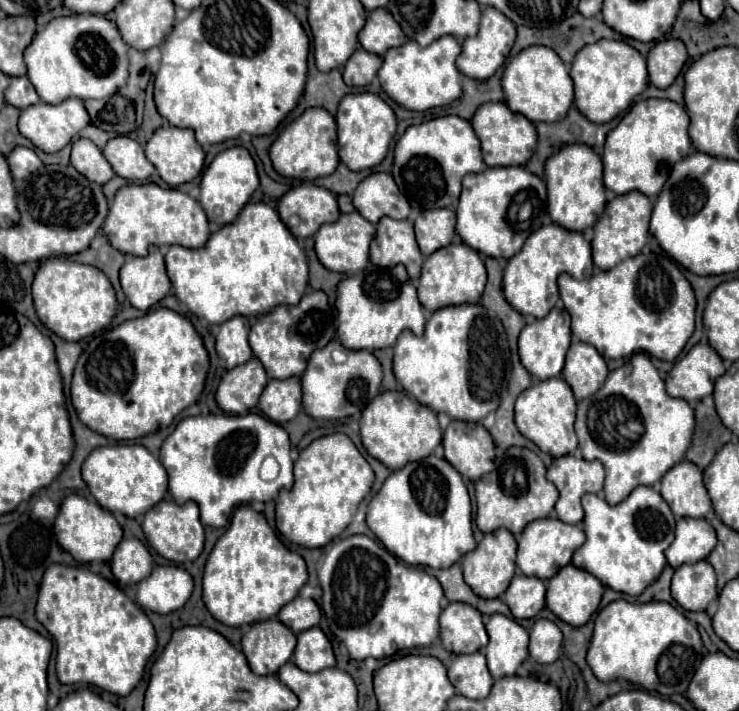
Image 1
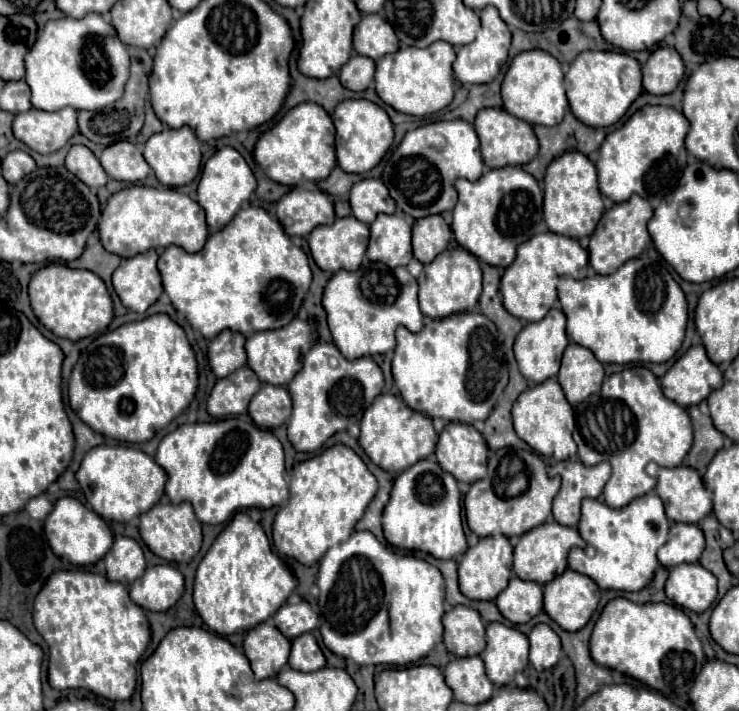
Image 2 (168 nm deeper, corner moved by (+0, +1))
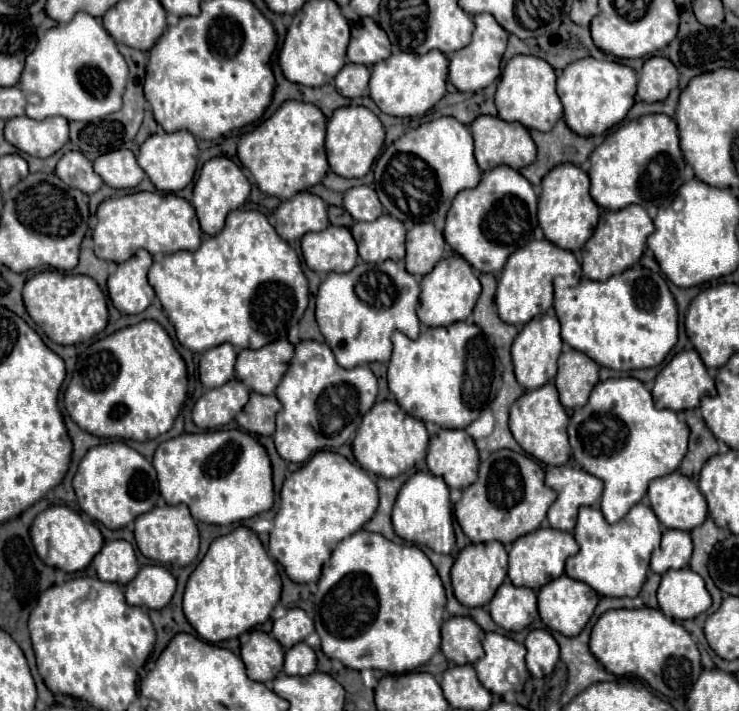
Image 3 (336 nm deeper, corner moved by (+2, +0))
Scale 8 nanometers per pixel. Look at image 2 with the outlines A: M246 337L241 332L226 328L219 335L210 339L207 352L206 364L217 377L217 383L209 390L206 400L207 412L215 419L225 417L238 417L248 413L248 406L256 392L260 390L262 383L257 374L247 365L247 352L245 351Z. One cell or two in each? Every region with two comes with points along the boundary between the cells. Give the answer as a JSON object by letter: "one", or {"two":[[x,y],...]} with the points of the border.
{"A":{"two":[[246,365],[242,365],[218,379]]}}

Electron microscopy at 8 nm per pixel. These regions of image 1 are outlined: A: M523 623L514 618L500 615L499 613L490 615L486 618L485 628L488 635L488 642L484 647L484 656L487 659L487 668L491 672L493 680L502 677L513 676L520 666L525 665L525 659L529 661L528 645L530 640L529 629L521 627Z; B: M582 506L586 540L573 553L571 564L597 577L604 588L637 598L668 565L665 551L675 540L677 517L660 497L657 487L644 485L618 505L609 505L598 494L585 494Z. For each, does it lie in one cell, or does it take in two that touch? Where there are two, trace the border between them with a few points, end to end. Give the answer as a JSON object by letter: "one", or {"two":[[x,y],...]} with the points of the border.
{"A":"one","B":"one"}

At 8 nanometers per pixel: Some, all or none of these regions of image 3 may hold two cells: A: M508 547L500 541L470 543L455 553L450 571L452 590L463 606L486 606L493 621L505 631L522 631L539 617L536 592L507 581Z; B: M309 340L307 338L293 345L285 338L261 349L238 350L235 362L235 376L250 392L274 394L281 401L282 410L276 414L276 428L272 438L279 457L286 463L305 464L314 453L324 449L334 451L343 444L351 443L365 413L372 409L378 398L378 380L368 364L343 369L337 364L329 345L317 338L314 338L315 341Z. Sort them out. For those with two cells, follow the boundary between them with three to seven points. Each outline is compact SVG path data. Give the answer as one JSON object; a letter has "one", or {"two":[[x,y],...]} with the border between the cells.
{"A":{"two":[[506,581],[496,589],[487,606]]},"B":{"two":[[294,345],[288,366],[274,388],[274,393]]}}

